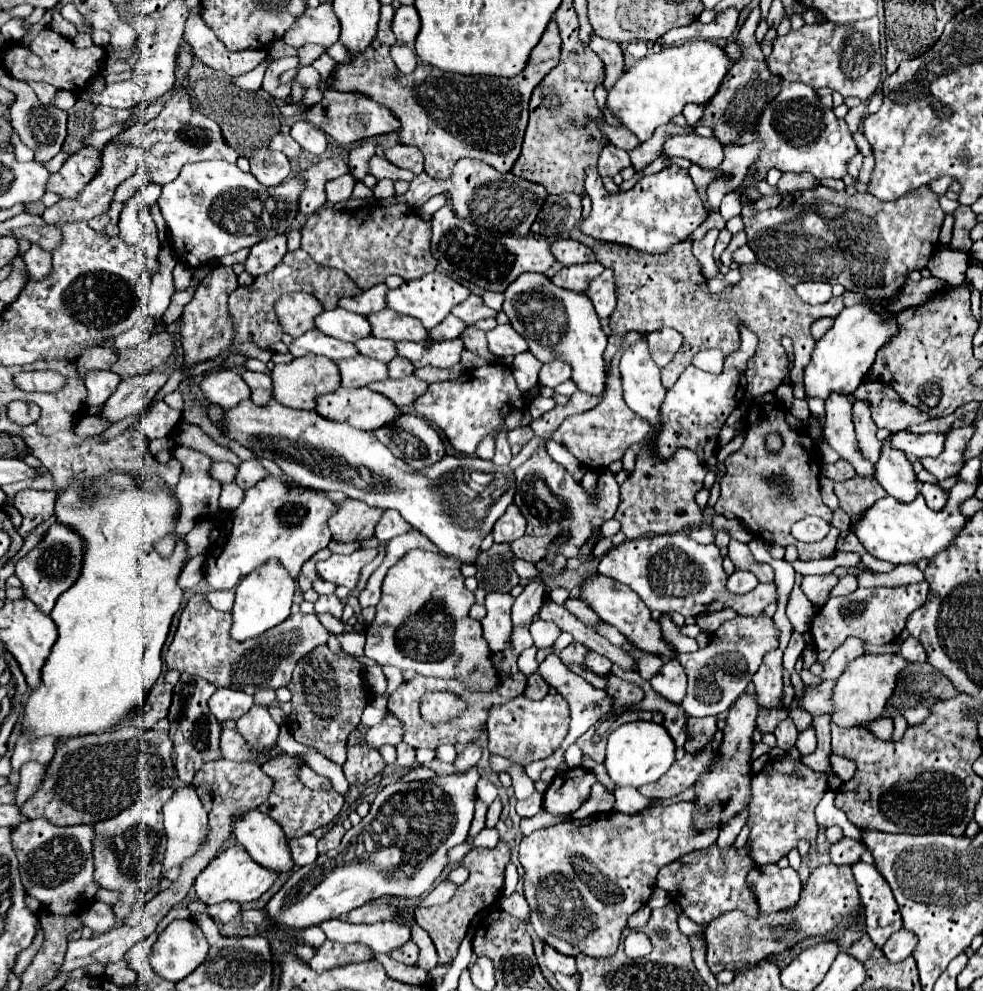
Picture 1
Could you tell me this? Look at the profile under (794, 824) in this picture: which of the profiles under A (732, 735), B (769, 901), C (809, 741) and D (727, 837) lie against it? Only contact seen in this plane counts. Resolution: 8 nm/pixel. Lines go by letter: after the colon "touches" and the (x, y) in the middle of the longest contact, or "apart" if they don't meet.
A: touches (750, 790)
B: touches (767, 864)
C: touches (798, 750)
D: touches (748, 815)

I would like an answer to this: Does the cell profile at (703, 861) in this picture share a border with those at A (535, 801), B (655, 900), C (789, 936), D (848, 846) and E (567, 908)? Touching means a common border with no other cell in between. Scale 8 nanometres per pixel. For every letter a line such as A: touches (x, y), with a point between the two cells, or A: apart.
A: apart
B: touches (664, 892)
C: touches (730, 911)
D: apart
E: touches (680, 857)

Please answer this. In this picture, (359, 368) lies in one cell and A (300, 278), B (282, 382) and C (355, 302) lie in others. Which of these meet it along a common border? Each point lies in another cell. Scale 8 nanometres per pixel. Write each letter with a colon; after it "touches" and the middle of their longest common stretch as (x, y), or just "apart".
A: apart
B: touches (339, 374)
C: apart

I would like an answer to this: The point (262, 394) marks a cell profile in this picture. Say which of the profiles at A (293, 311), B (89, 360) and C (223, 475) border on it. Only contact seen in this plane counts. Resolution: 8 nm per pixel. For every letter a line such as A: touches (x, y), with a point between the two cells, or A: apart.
A: apart
B: apart
C: apart

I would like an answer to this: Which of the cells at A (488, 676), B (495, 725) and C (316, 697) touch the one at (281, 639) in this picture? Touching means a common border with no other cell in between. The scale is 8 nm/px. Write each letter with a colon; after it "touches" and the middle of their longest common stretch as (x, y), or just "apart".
A: apart
B: apart
C: touches (299, 660)

